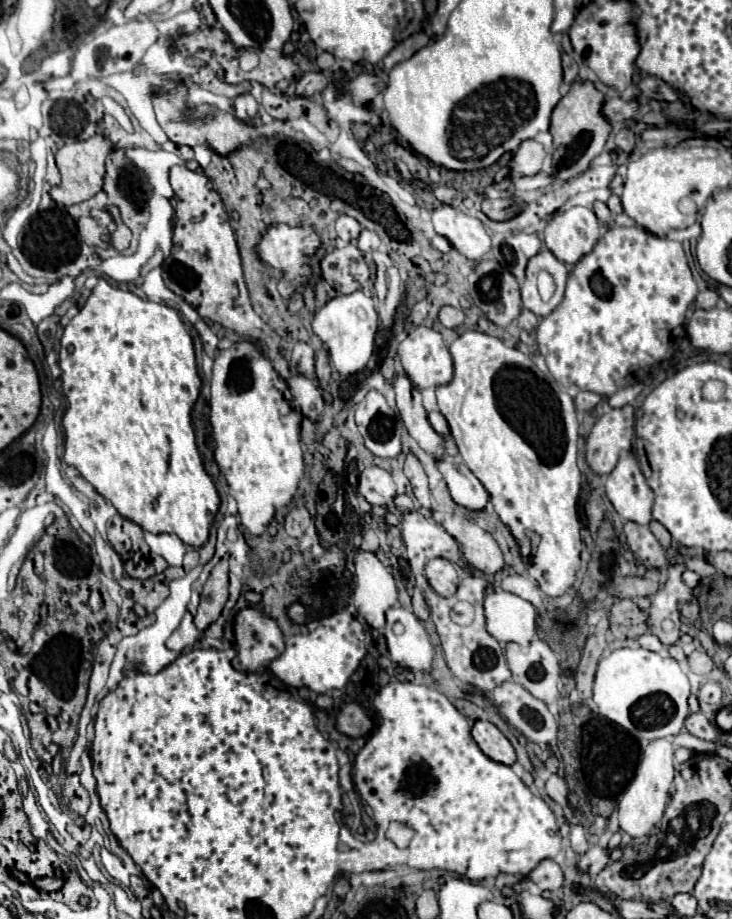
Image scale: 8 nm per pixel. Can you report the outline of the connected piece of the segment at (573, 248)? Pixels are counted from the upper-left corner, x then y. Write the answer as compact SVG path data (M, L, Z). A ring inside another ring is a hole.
M575 207L551 219L545 227L545 247L565 265L577 263L581 255L593 251L599 239L599 221L593 209Z

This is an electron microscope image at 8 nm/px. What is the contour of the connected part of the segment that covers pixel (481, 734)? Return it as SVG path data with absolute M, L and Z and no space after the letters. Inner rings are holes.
M475 721L473 725L473 739L479 749L493 761L503 765L515 763L515 749L509 739L489 721Z

